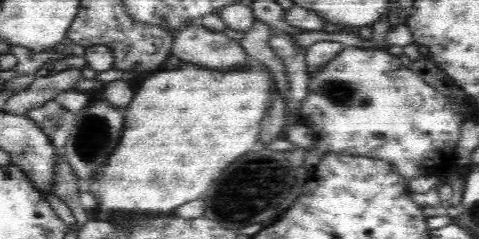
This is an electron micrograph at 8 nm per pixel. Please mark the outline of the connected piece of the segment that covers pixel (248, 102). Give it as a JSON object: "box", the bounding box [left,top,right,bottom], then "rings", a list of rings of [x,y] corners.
{"box":[79,63,275,219],"rings":[[[184,63],[181,66],[170,70],[156,70],[154,75],[146,77],[142,81],[142,85],[138,87],[136,85],[133,93],[133,98],[129,103],[127,110],[124,114],[124,135],[122,135],[122,141],[118,145],[118,149],[114,151],[114,155],[110,157],[110,161],[106,163],[91,180],[82,180],[79,182],[79,190],[82,193],[93,195],[97,201],[96,211],[101,219],[106,219],[106,215],[112,215],[112,213],[136,213],[136,215],[166,215],[170,213],[172,209],[176,210],[178,205],[182,203],[190,203],[198,197],[202,198],[206,191],[208,191],[208,185],[228,167],[228,163],[232,163],[234,159],[238,159],[240,155],[256,149],[254,143],[258,141],[260,137],[260,128],[262,126],[262,120],[266,111],[268,111],[268,105],[270,105],[270,99],[272,99],[272,91],[275,89],[275,79],[272,77],[272,73],[266,66],[258,65],[253,67],[252,65],[240,66],[235,70],[228,70],[227,72],[220,72],[220,70],[212,71],[212,68],[203,68],[196,66],[192,63]]]}

